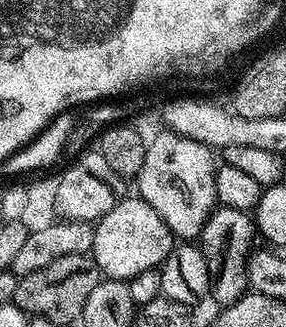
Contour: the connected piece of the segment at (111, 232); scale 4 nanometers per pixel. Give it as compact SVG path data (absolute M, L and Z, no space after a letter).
M140 196L130 197L123 197L122 202L94 226L92 257L106 278L128 280L145 270L161 267L176 245L168 224L156 216L151 206Z

